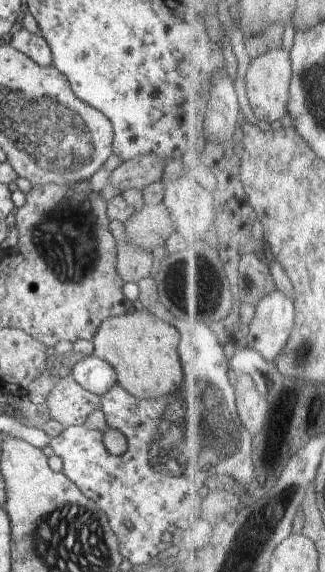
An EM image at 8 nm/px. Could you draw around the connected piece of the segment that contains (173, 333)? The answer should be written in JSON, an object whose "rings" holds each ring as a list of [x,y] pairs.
{"rings":[[[129,309],[120,316],[110,316],[101,323],[93,339],[94,357],[109,363],[116,372],[117,383],[137,400],[149,400],[171,395],[183,381],[183,371],[178,355],[179,333],[169,323],[168,316],[157,318],[146,309]]]}

